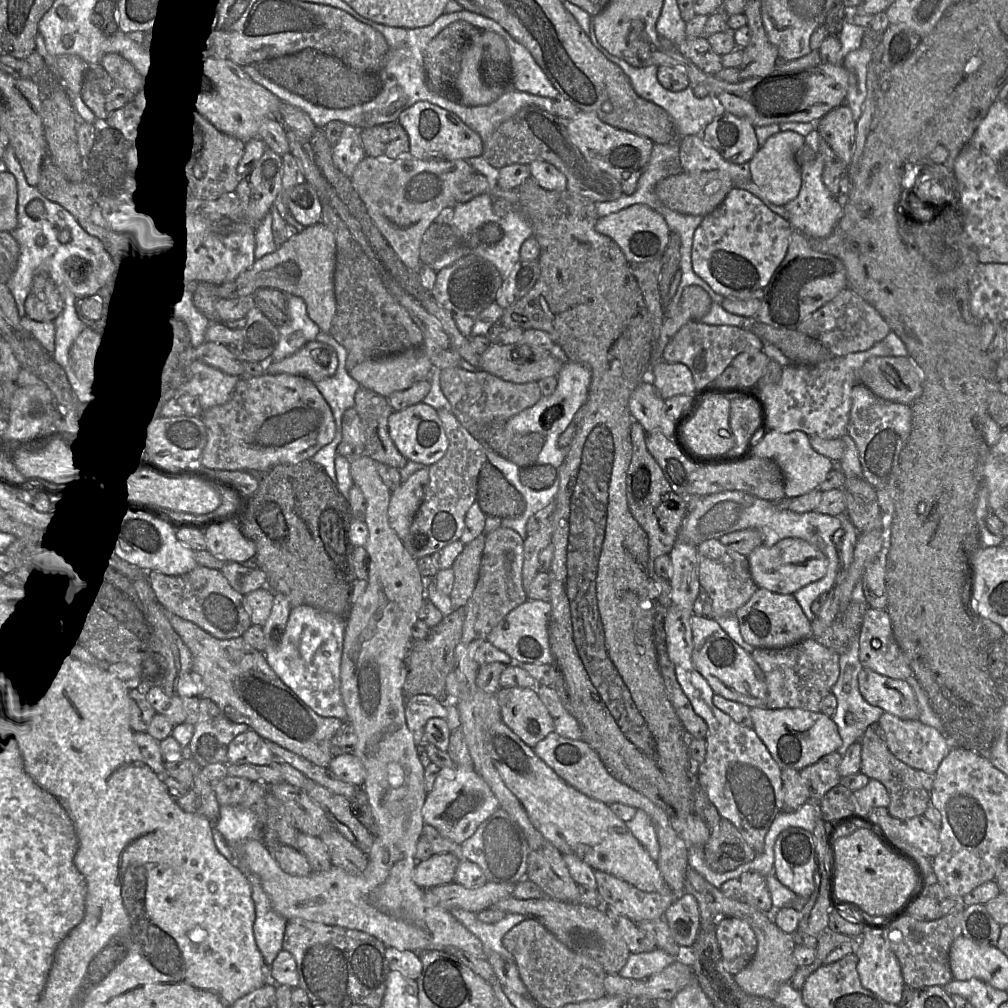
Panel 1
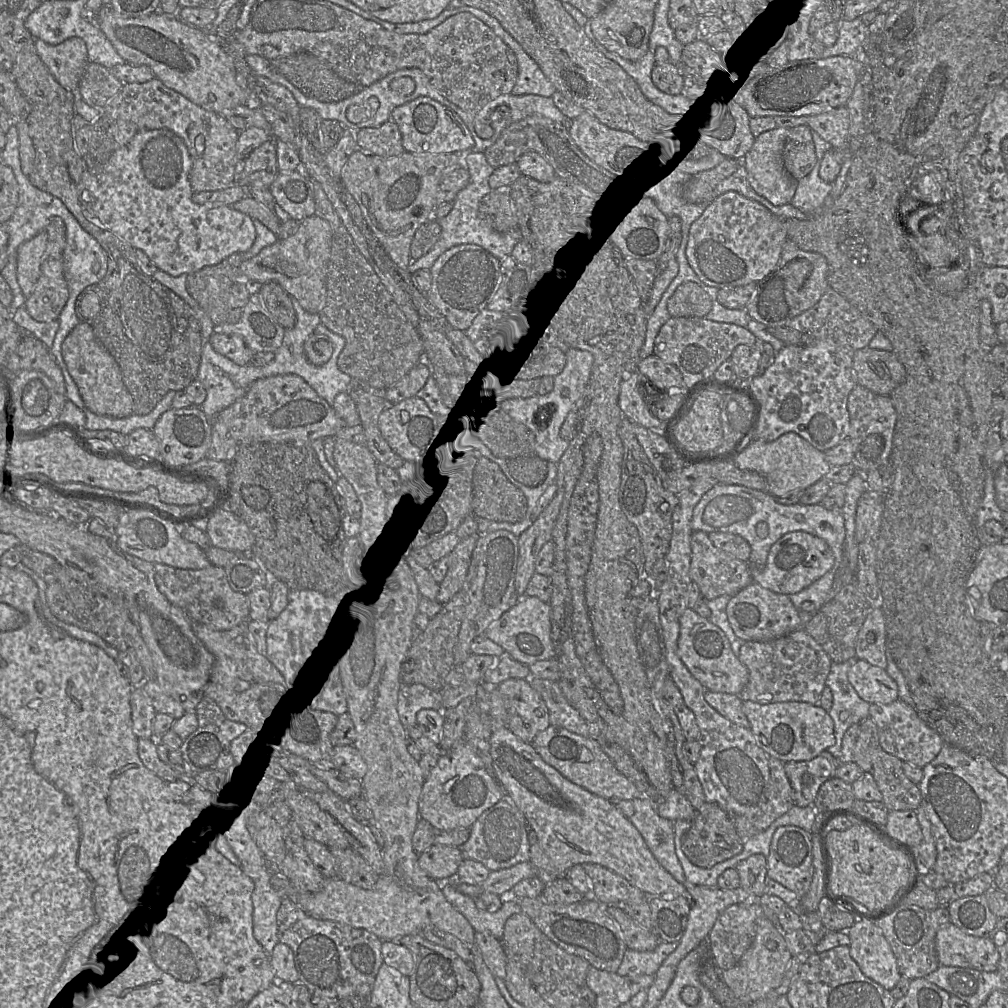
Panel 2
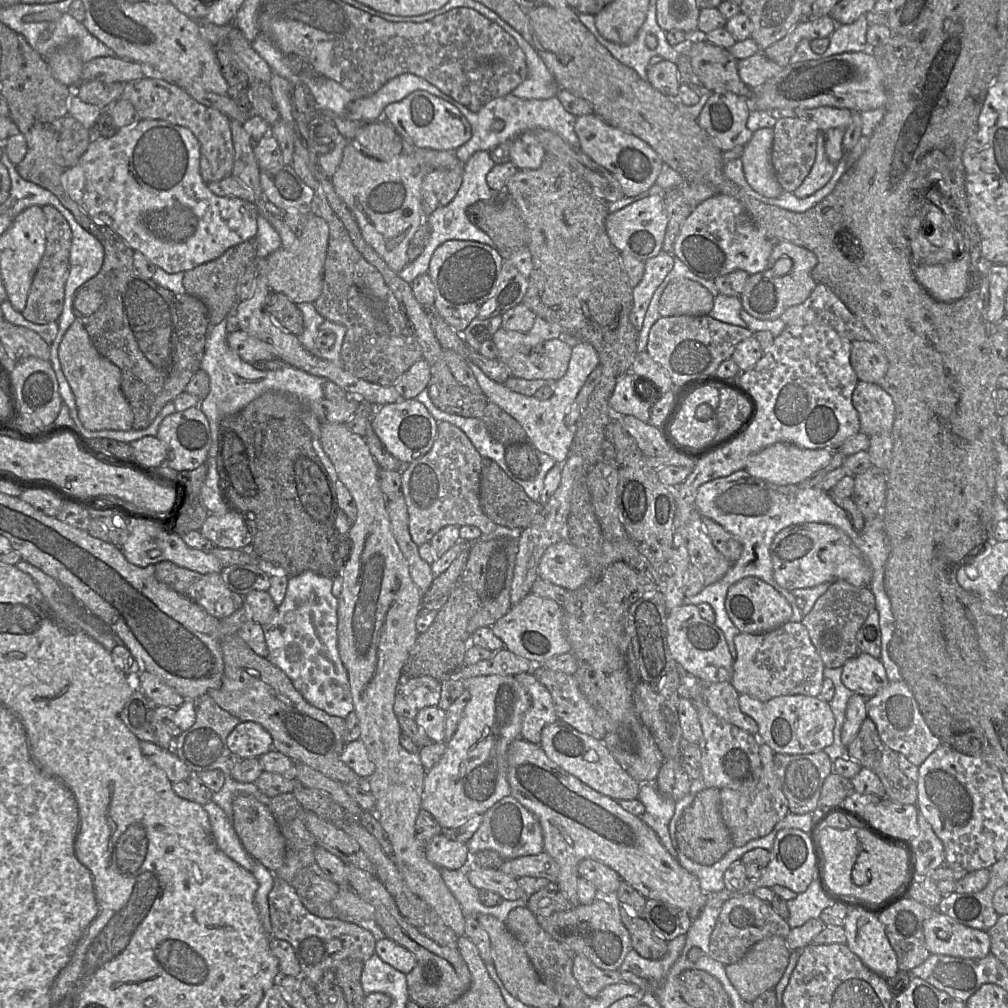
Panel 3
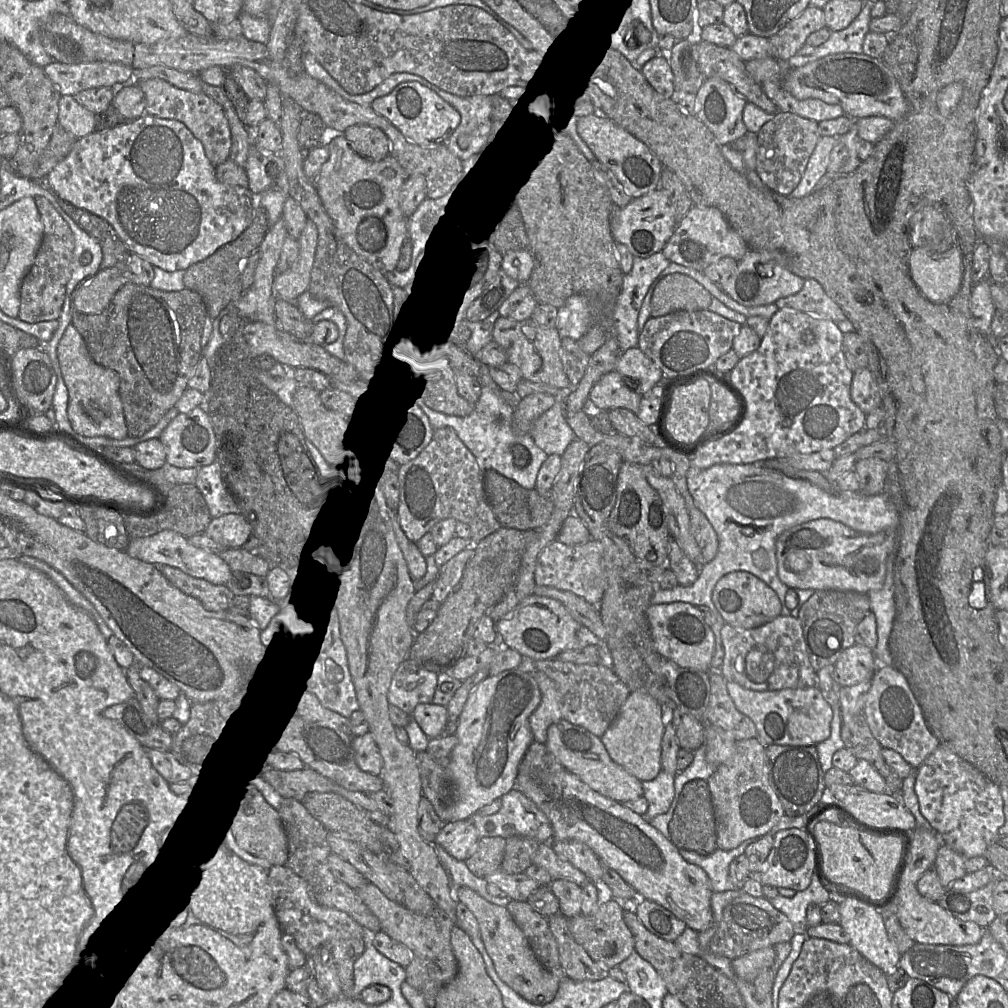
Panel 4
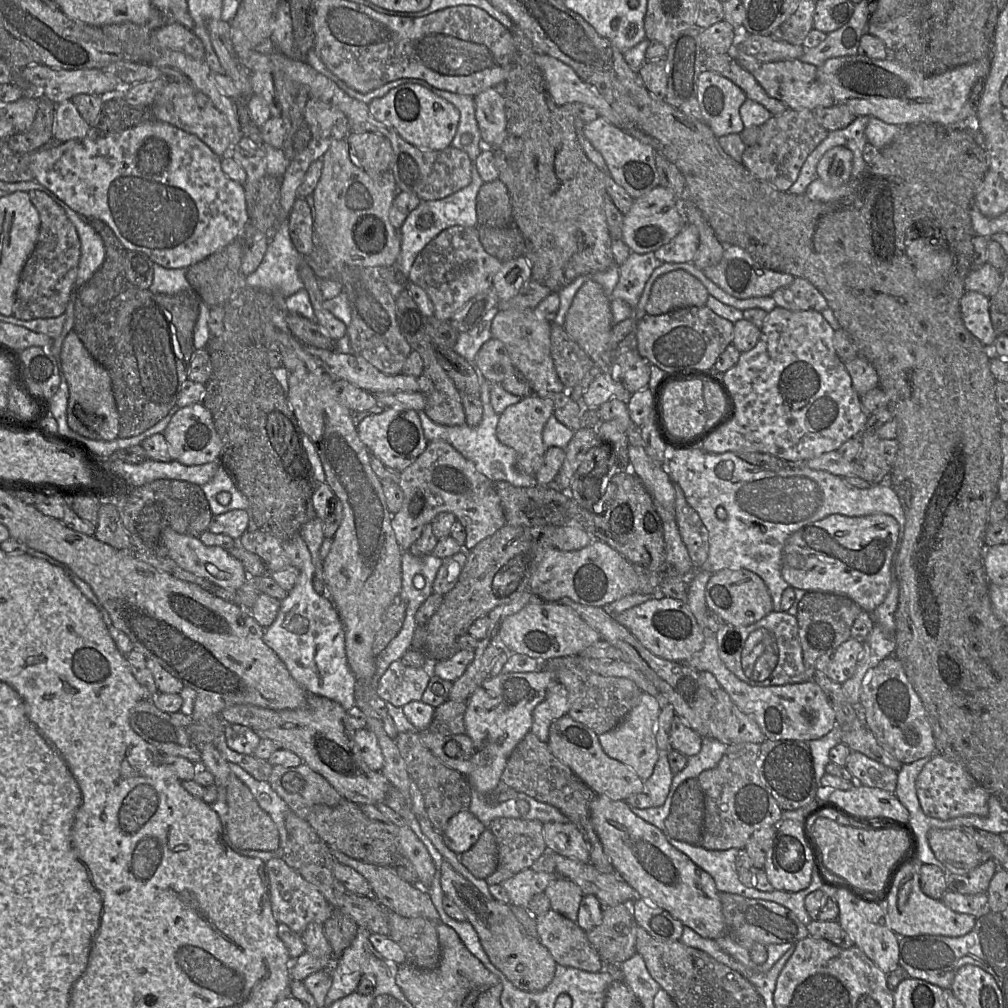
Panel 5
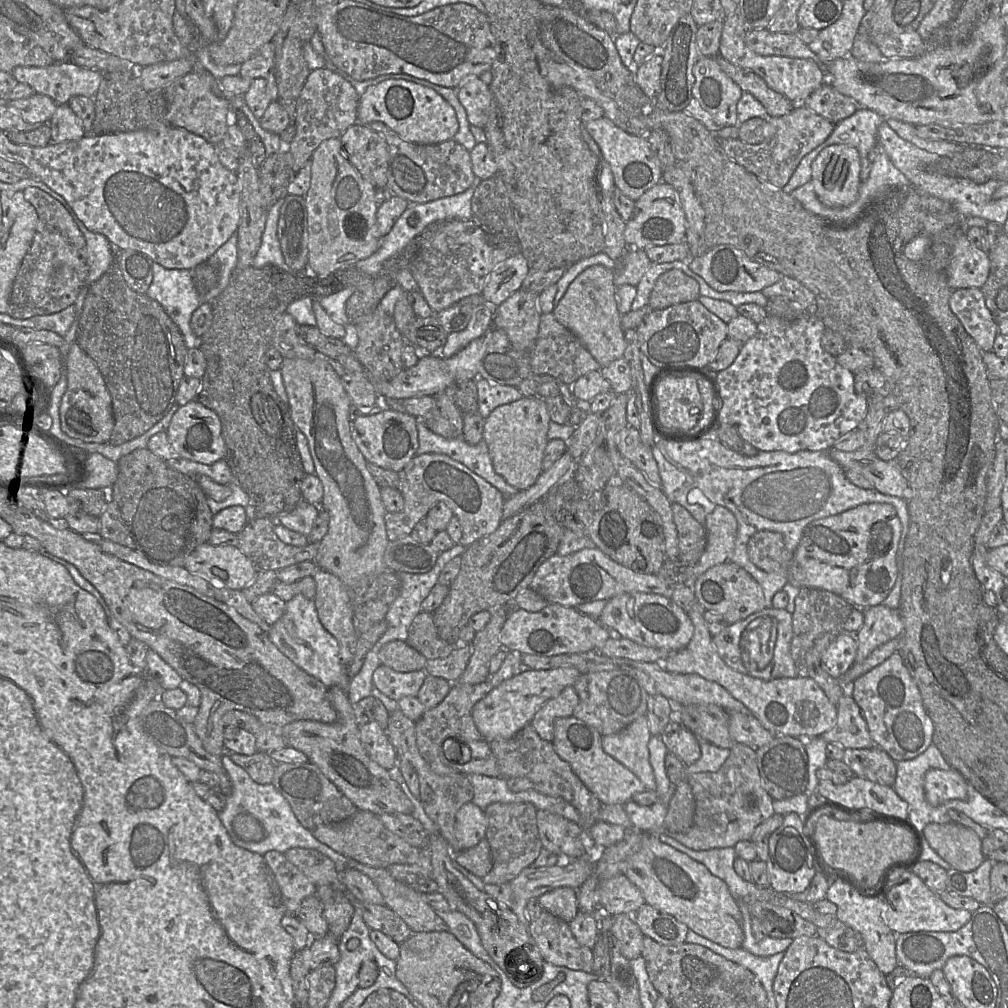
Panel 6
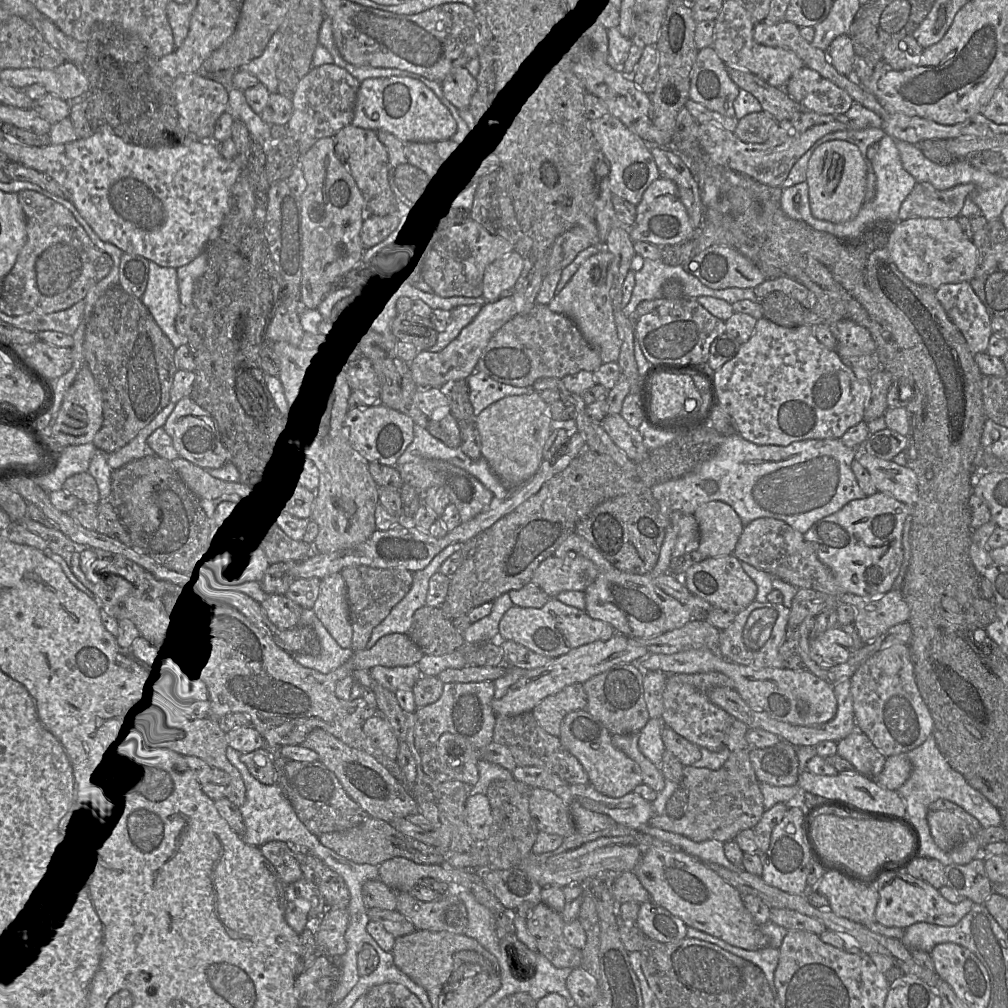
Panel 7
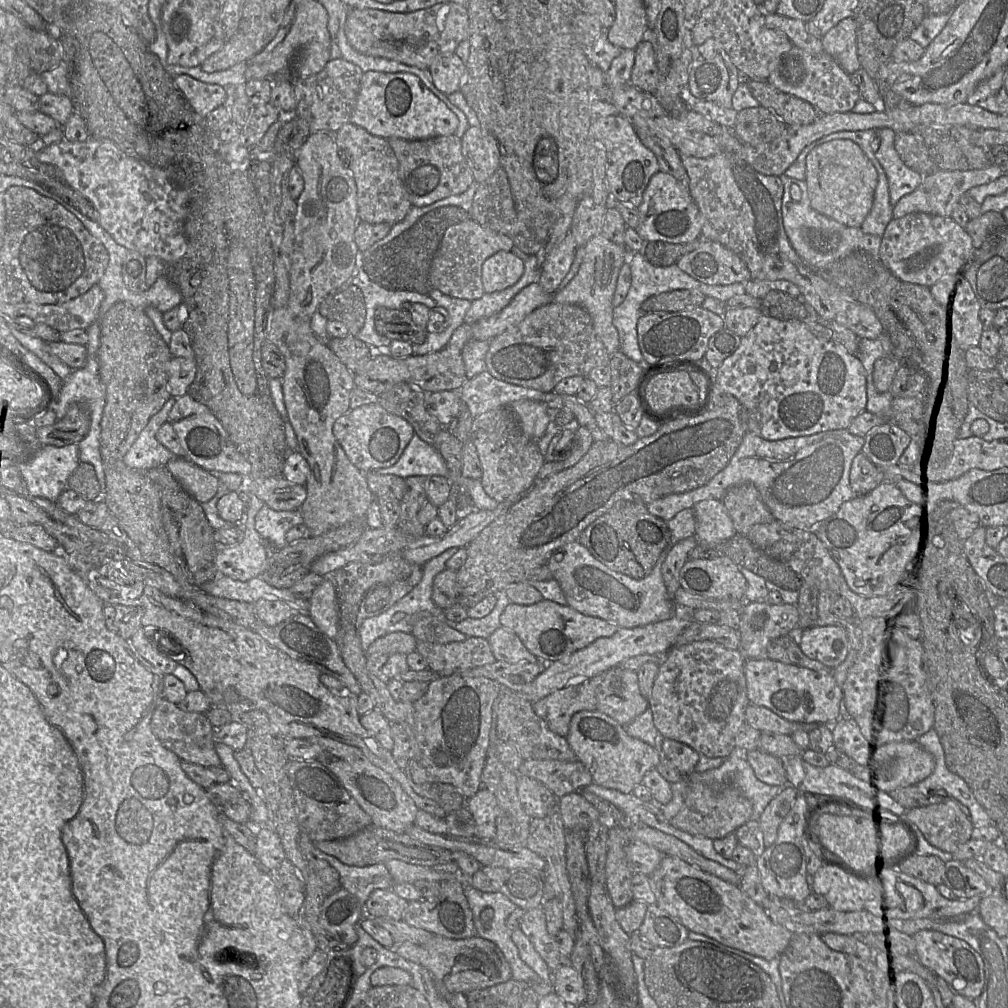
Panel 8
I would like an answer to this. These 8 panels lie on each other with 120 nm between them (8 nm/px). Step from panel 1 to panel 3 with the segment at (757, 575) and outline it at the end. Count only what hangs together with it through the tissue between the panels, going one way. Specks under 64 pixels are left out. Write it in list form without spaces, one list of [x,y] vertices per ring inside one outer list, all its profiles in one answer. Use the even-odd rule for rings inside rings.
[[[803,523],[781,530],[770,546],[775,581],[787,590],[811,588],[834,580],[869,587],[872,570],[860,550],[841,529],[822,523]]]

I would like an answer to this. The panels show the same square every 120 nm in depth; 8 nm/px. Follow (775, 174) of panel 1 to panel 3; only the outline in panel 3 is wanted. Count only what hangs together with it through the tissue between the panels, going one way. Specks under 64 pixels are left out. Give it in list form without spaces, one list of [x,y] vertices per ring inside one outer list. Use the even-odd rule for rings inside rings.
[[[762,128],[753,132],[740,158],[745,179],[750,187],[770,198],[778,197],[783,192],[771,164],[773,136],[772,128]]]

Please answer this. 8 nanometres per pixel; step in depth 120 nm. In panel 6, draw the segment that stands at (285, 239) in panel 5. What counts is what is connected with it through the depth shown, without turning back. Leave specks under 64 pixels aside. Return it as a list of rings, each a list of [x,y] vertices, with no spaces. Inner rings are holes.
[[[282,198],[267,210],[265,228],[262,234],[260,247],[252,262],[253,267],[260,268],[268,264],[273,264],[283,270],[289,270],[277,237],[277,223],[281,204]]]

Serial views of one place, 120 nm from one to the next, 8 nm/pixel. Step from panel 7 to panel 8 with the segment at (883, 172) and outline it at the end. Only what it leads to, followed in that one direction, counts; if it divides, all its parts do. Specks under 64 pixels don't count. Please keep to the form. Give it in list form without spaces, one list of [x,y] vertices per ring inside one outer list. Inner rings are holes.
[[[890,128],[880,129],[880,146],[875,154],[887,176],[892,206],[903,196],[913,192],[924,177],[901,160],[894,146],[895,135],[896,132]],[[782,174],[779,178],[783,184],[781,213],[784,229],[791,246],[805,264],[813,270],[821,270],[856,251],[865,251],[873,258],[879,259],[881,236],[866,234],[860,227],[848,227],[820,214],[810,205],[804,180],[790,178],[786,174]],[[792,184],[798,185],[801,190],[800,201],[794,201],[790,195]]]

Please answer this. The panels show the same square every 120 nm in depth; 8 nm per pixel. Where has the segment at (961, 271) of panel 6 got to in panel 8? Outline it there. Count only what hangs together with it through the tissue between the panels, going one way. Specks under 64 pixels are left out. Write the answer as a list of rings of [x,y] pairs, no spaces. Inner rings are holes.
[[[916,212],[893,218],[881,236],[879,259],[898,279],[930,287],[943,275],[960,272],[973,250],[973,240],[965,228],[950,216]]]

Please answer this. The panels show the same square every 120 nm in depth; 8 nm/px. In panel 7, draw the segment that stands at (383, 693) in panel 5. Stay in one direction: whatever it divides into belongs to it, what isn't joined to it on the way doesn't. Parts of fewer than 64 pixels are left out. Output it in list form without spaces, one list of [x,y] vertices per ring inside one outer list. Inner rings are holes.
[[[416,664],[410,666],[374,666],[370,670],[371,677],[377,684],[395,693],[398,689],[412,689],[422,676]]]

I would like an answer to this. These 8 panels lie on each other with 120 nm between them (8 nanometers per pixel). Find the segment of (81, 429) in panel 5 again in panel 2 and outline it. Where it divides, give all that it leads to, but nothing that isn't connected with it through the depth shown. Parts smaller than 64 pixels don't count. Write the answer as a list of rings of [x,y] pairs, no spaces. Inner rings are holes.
[[[80,321],[67,335],[62,343],[62,356],[88,410],[114,418],[128,417],[133,413],[133,398],[123,382],[120,367],[97,339],[89,323]]]

